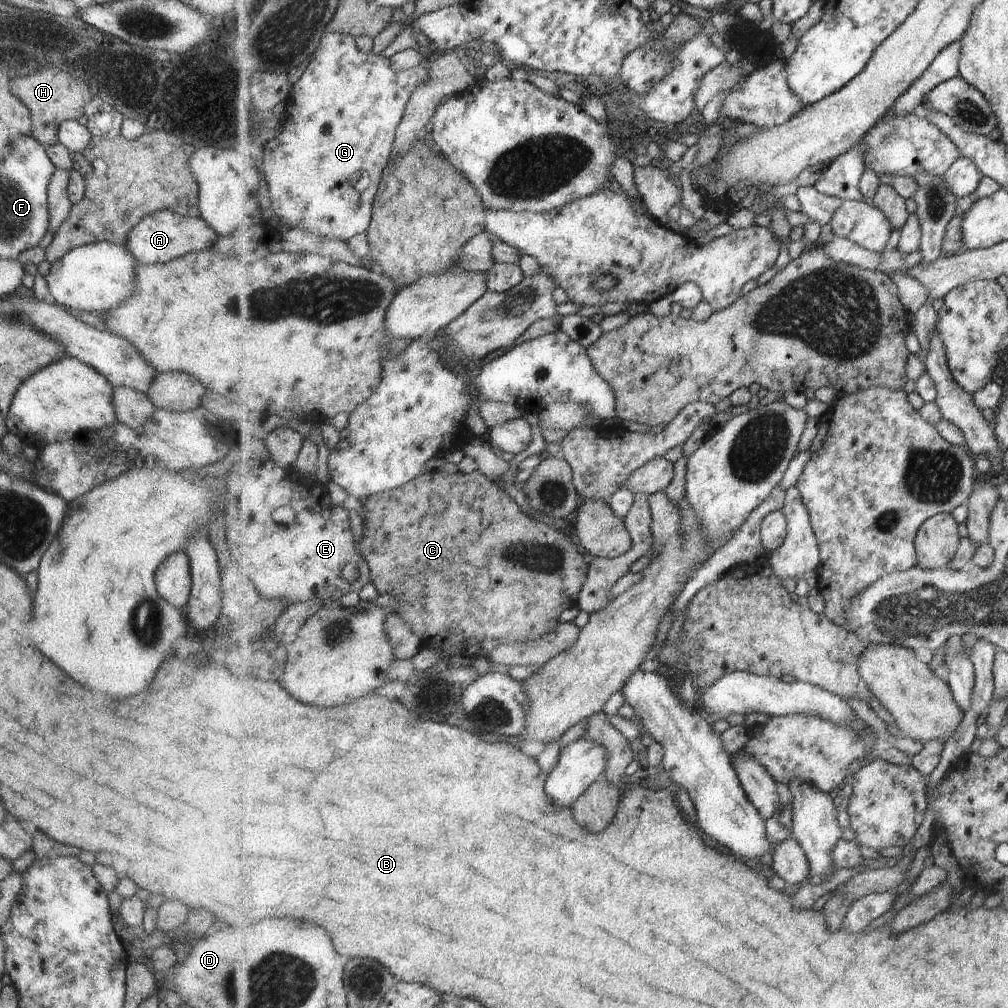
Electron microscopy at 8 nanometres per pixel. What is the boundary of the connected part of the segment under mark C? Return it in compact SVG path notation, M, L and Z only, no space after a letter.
M480 470L472 473L457 471L451 474L443 471L430 471L419 475L415 480L409 481L399 488L376 493L361 500L364 504L364 511L360 514L363 518L363 530L358 543L370 568L371 582L377 587L381 595L390 594L398 600L400 607L398 615L406 622L411 632L419 635L423 646L421 650L432 649L438 655L439 660L447 658L447 656L477 657L478 653L489 655L501 645L535 641L556 629L555 624L557 618L561 616L561 612L578 606L580 592L588 578L590 564L585 562L583 554L571 542L569 534L555 530L555 526L547 526L547 524L527 516L501 486L498 486L495 481L489 480L489 477Z

